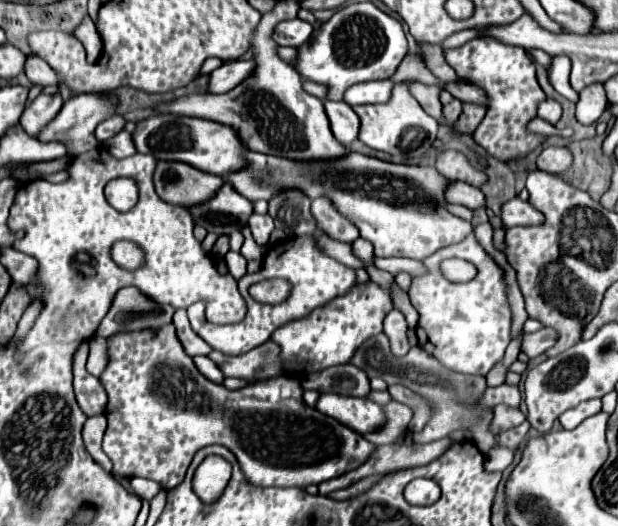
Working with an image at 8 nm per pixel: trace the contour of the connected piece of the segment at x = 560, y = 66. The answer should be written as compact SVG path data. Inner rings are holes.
M554 57L552 67L550 67L550 83L554 89L570 99L572 103L578 101L578 91L570 87L570 57Z

